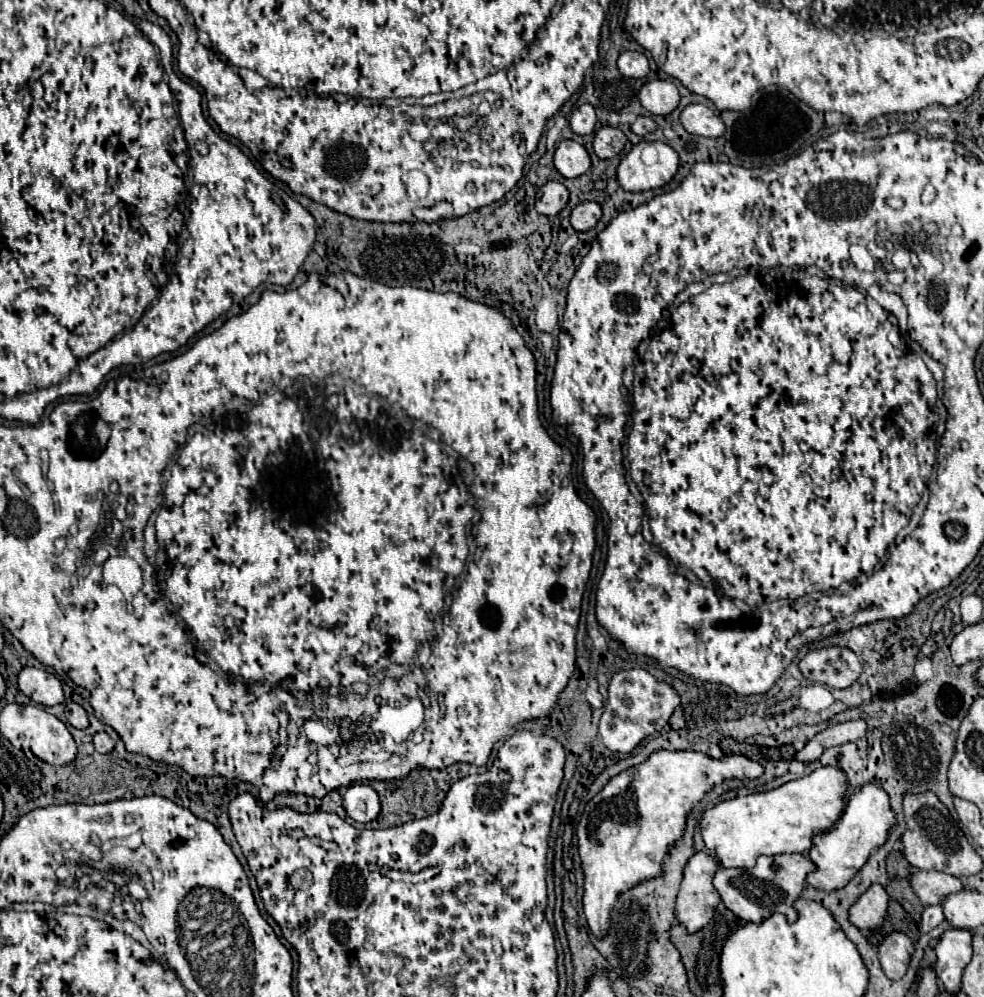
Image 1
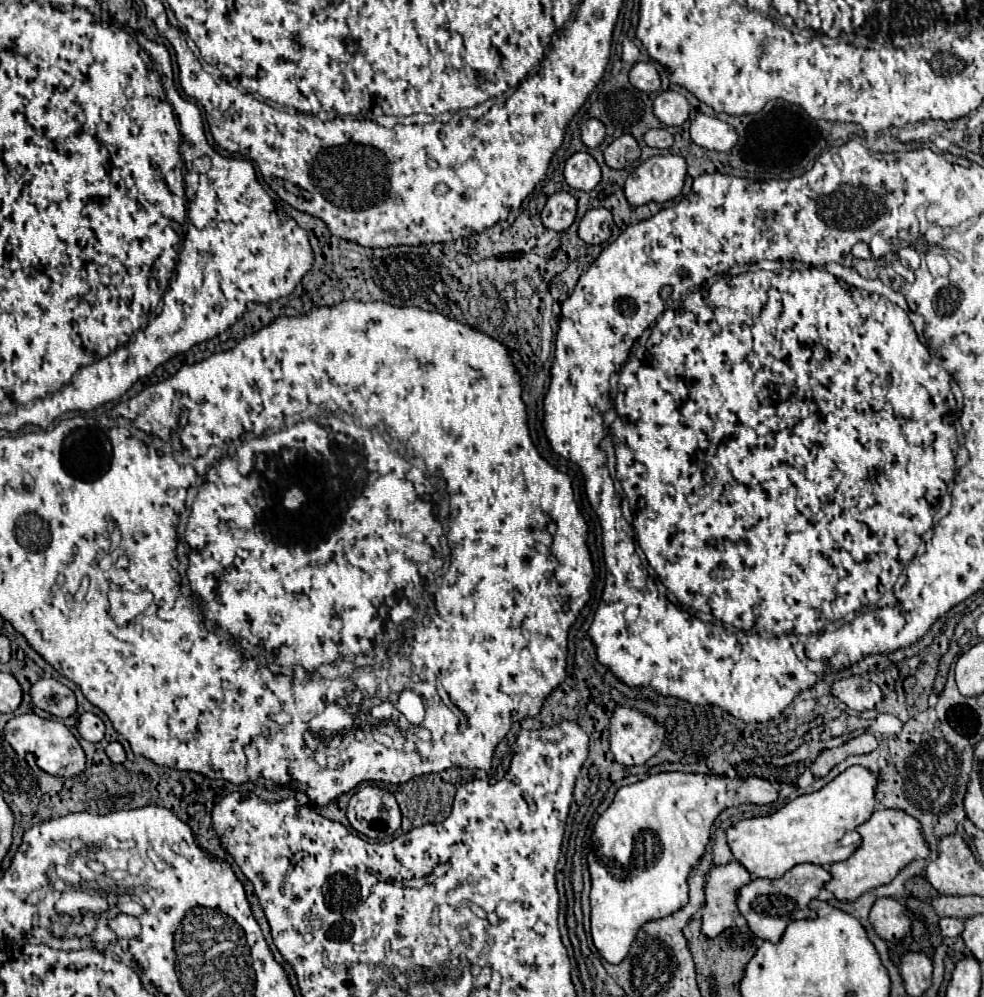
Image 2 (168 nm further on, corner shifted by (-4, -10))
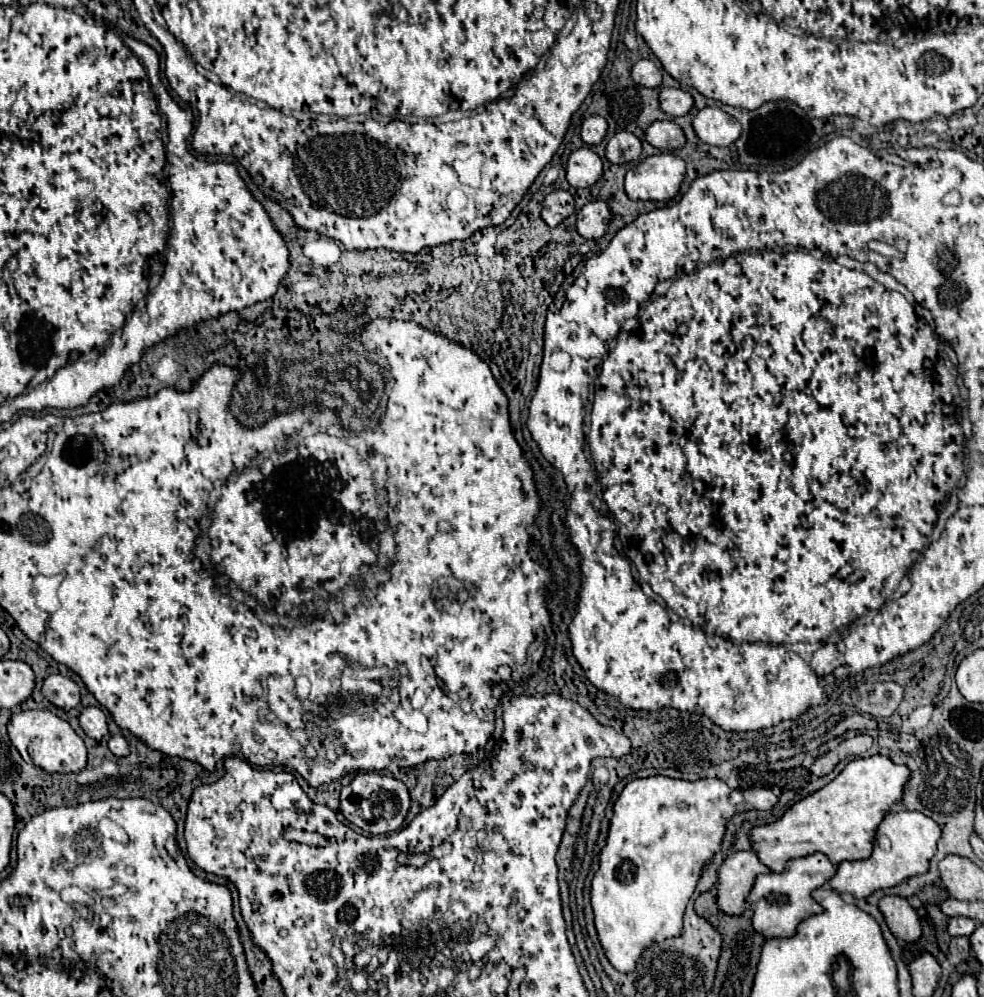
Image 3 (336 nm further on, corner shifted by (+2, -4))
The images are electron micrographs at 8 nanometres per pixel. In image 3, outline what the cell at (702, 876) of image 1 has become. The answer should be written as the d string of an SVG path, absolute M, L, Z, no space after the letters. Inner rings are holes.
M737 851L729 855L719 869L717 907L727 915L745 913L745 899L759 873L769 873L769 869L759 861L755 851Z

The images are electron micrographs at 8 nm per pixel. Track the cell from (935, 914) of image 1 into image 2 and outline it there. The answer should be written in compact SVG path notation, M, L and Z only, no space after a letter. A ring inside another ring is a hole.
M943 917L939 921L939 931L943 937L957 937L963 931L963 919L951 919L951 917Z

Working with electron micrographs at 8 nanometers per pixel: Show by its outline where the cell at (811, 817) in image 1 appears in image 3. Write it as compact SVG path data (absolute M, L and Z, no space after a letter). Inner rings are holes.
M871 755L847 763L829 785L795 803L779 821L751 831L757 857L775 873L785 871L789 859L813 853L825 853L835 865L869 859L875 831L891 807L903 799L903 789L909 777L911 769L907 765L897 765L883 755Z

